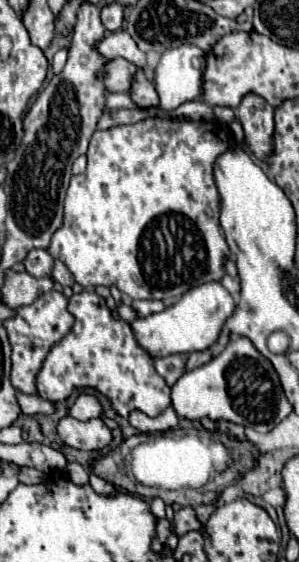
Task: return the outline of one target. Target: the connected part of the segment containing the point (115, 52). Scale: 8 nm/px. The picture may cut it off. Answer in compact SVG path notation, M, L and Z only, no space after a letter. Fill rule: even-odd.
M118 30L118 32L112 32L110 36L106 36L98 44L98 50L106 58L124 58L124 60L132 62L138 68L148 66L146 54L136 46L136 42L132 40L132 36L126 30Z

